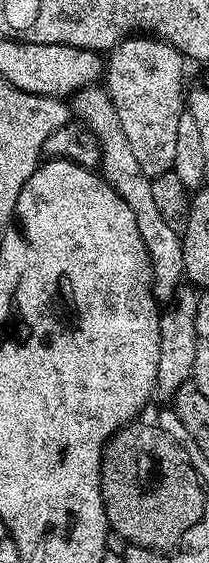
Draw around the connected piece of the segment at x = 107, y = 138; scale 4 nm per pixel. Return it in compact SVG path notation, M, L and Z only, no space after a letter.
M101 85L85 87L72 96L71 111L99 141L101 178L108 181L111 189L115 189L115 193L119 193L119 197L127 201L131 213L135 213L135 225L139 225L139 237L143 237L143 245L147 249L153 266L153 296L158 301L172 300L177 288L182 286L185 279L181 235L175 229L171 229L167 221L163 221L159 208L155 206L151 193L153 180L150 175L143 173L143 169L139 169L139 160L135 157L135 153L131 153L131 144L128 143L127 136L123 133L123 125L119 125L119 113L115 113L115 105L111 101L109 92Z

